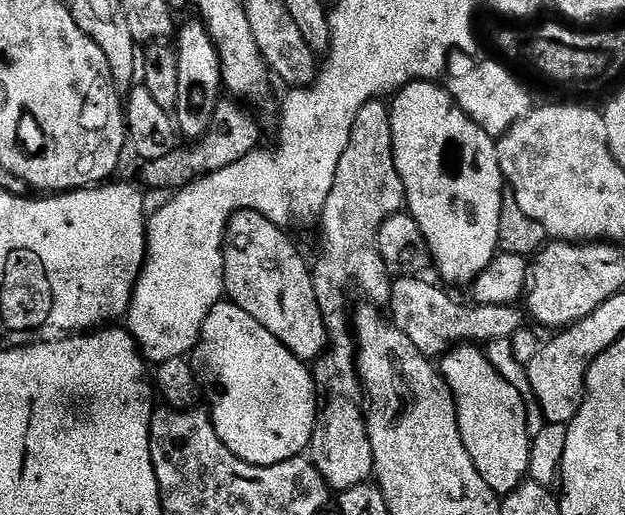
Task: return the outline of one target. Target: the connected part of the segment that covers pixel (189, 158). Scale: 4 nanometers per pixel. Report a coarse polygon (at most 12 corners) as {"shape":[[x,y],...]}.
{"shape":[[222,99],[204,136],[144,161],[140,183],[180,190],[258,151],[261,128]]}

